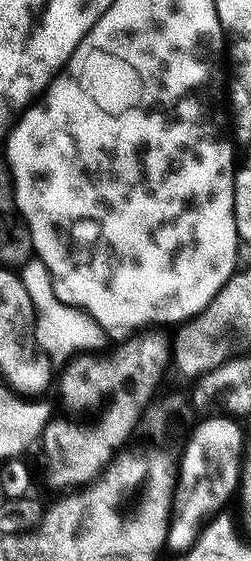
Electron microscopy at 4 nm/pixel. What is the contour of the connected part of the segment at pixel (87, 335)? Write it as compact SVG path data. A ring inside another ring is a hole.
M31 258L18 271L22 285L26 285L26 293L30 293L30 301L36 310L36 340L53 365L63 365L81 353L96 353L106 343L106 332L94 317L90 317L82 309L67 307L58 301L58 293L54 293L54 281L50 277L50 269L38 258Z

